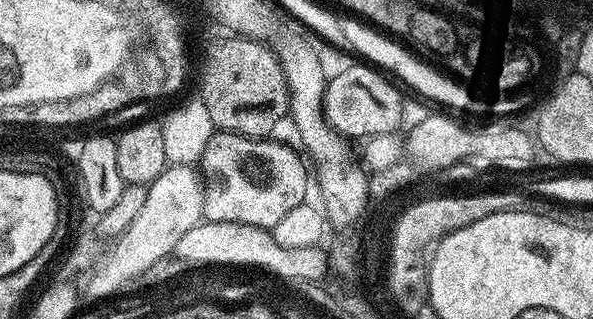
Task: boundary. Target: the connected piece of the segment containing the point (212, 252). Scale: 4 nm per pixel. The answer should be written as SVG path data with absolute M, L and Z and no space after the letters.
M198 222L180 238L175 254L182 263L194 262L197 266L262 266L281 280L287 274L316 277L331 267L330 255L320 245L281 246L275 234L268 229L238 222Z

